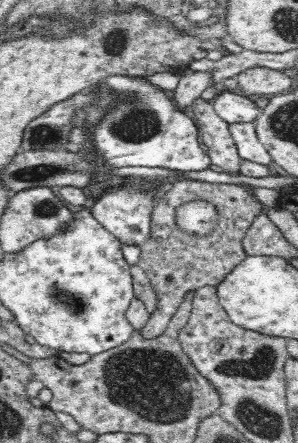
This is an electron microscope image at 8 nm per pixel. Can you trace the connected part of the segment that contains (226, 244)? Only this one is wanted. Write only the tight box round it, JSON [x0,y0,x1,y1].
[138,180,265,337]

